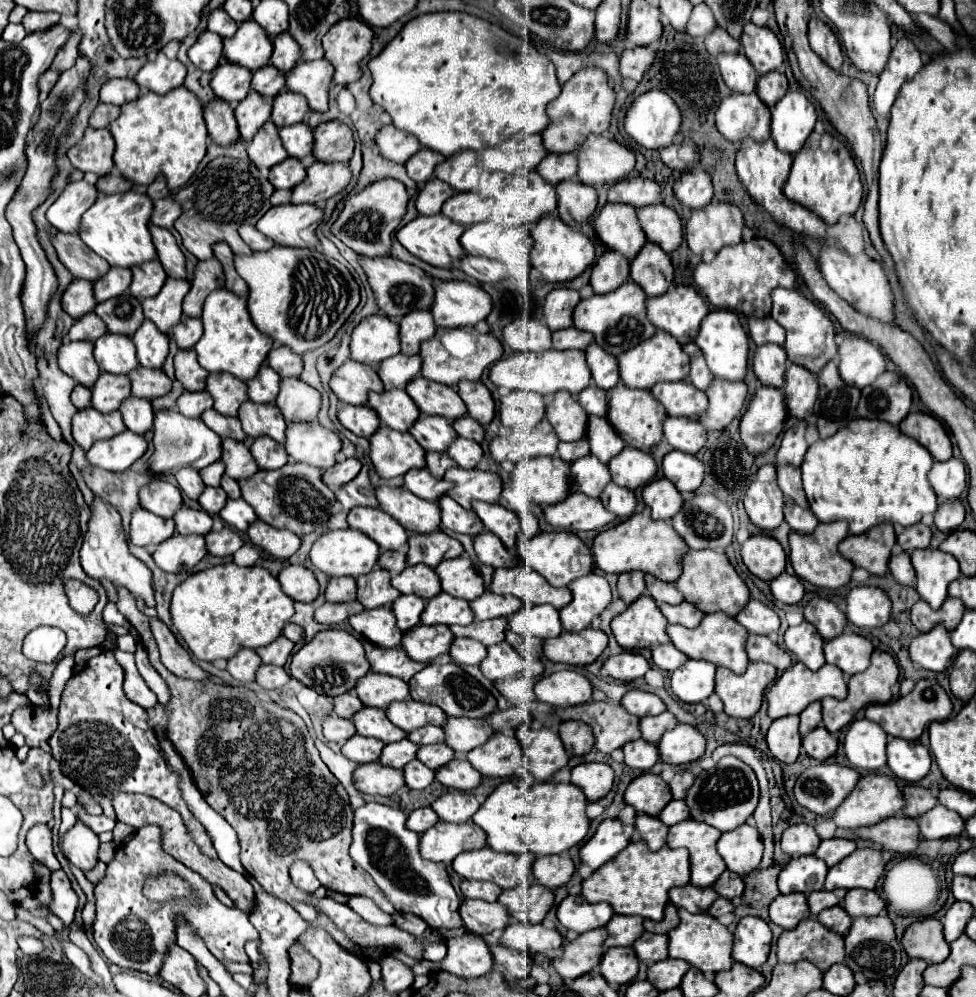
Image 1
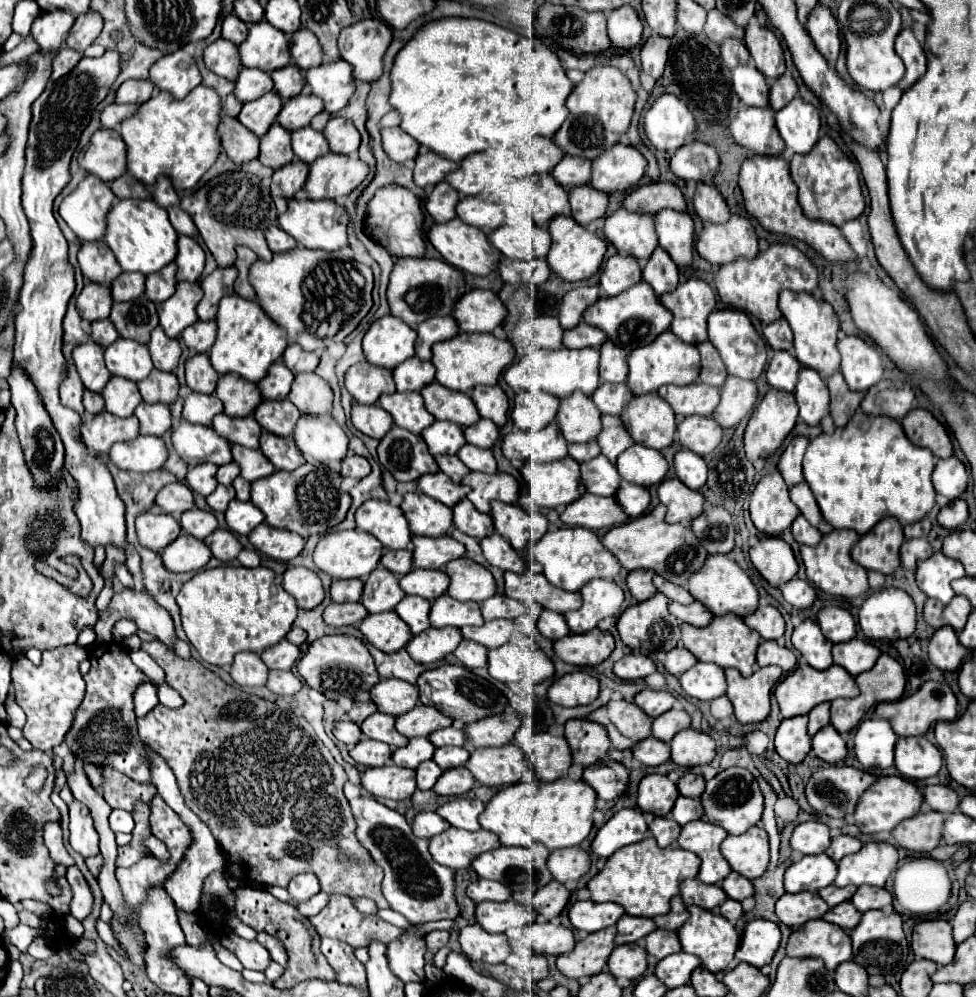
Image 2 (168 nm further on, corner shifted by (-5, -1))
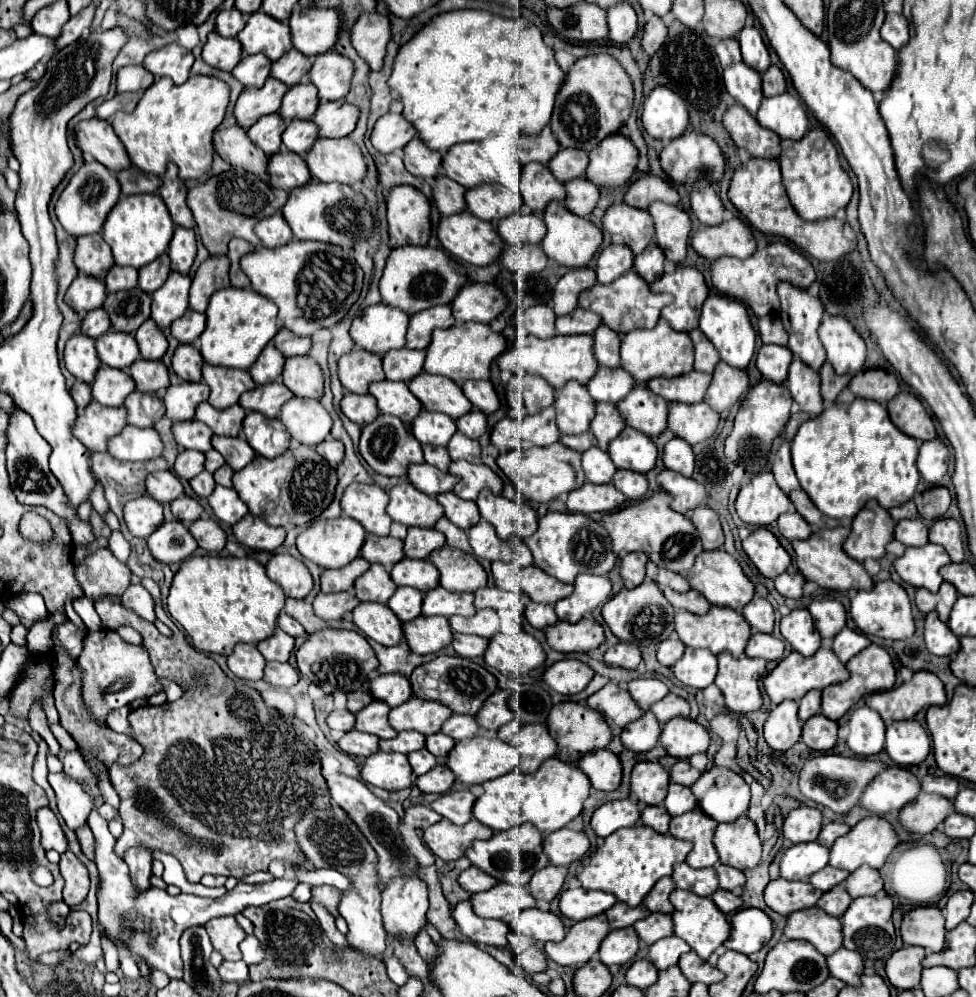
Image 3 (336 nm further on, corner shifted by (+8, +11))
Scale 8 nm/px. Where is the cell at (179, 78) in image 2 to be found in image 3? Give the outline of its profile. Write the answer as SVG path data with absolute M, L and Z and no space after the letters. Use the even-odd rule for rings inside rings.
M177 42L149 52L143 60L145 70L149 70L157 78L169 76L175 84L183 84L189 78L191 64L193 64L191 50L179 46Z

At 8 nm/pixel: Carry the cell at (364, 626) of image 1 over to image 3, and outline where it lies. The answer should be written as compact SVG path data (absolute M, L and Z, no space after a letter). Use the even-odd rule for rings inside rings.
M361 602L353 610L353 622L371 640L383 646L395 646L403 640L399 618L379 602Z

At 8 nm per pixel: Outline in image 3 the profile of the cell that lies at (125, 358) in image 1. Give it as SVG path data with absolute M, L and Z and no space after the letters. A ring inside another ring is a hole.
M107 330L103 336L99 336L95 340L95 348L101 362L111 368L129 368L139 358L135 336L117 330Z

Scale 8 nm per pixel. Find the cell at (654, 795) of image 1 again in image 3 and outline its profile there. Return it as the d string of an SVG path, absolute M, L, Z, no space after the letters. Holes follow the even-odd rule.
M639 762L631 774L631 792L645 804L661 804L667 796L669 774L659 762Z

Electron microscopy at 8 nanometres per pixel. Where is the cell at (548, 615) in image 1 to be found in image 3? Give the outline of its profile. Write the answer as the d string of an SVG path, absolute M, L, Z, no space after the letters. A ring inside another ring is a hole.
M529 602L527 604L525 618L533 628L541 628L541 630L557 622L553 606L551 604L537 604L537 602Z

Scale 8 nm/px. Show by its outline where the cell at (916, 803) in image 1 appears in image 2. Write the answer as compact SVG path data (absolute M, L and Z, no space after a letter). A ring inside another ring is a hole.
M926 786L924 788L924 802L930 810L942 812L942 814L950 814L958 810L958 794L948 788L948 786Z

